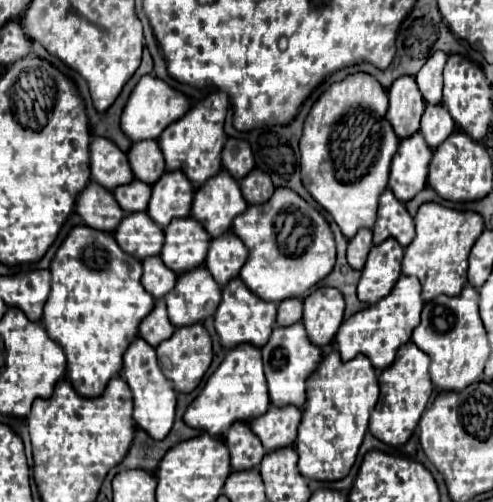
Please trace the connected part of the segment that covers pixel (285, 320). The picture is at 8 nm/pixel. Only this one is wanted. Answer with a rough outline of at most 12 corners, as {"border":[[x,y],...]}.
{"border":[[302,300],[278,304],[278,326],[302,320]]}

